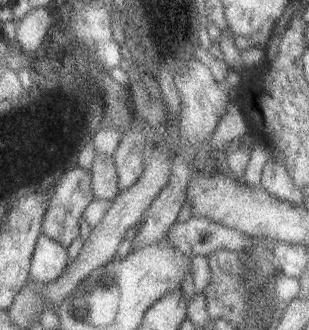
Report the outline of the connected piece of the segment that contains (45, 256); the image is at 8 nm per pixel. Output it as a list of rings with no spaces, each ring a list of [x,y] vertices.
[[[39,234],[31,254],[28,279],[45,285],[45,283],[55,280],[63,272],[65,263],[67,263],[66,247],[49,239],[49,236]]]

